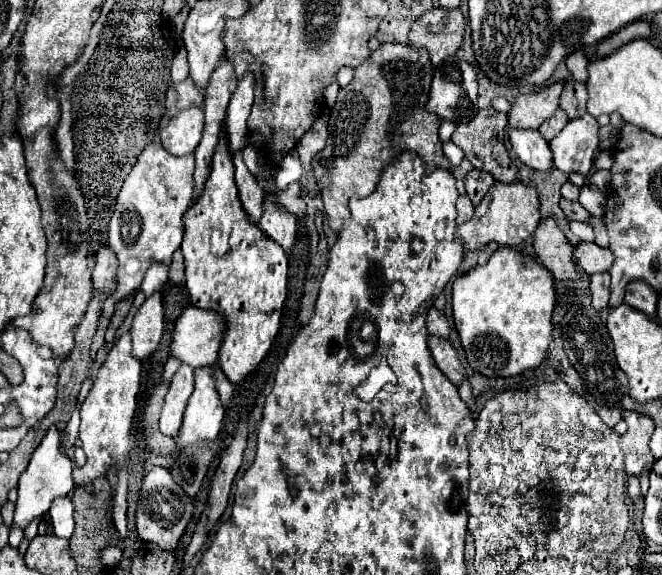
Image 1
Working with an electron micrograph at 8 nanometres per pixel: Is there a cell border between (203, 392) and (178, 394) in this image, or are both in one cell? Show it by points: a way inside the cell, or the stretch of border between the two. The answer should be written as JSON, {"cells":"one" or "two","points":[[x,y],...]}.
{"cells":"two","points":[[175,438],[182,426],[184,411],[195,387],[195,368]]}

